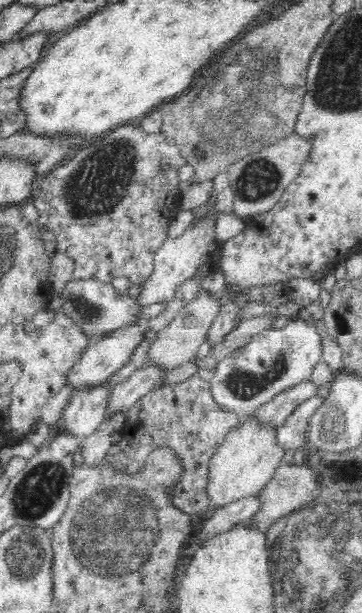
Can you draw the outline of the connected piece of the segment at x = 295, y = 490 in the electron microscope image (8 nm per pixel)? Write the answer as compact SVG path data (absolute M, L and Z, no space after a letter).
M281 464L273 474L273 477L267 481L267 485L259 491L257 497L257 509L255 513L240 525L243 530L257 530L263 535L267 533L271 524L277 521L280 517L286 516L294 509L305 507L307 503L320 496L317 493L317 484L315 484L315 474L313 470L305 465L301 467Z

